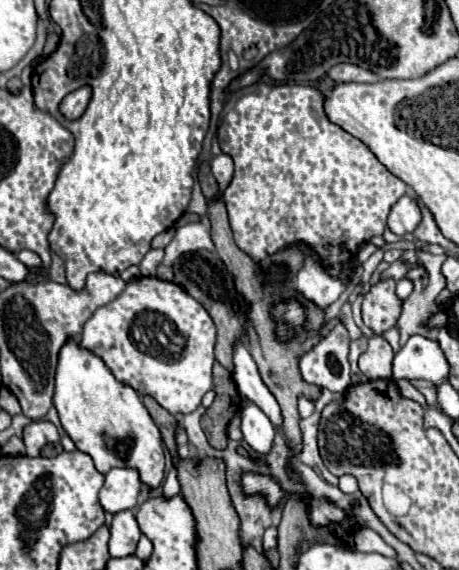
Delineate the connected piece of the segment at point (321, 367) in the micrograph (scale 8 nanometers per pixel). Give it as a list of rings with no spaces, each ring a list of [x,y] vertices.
[[[337,324],[313,350],[309,350],[301,358],[301,378],[331,392],[345,394],[351,386],[351,370],[347,356],[349,334],[343,324]]]

